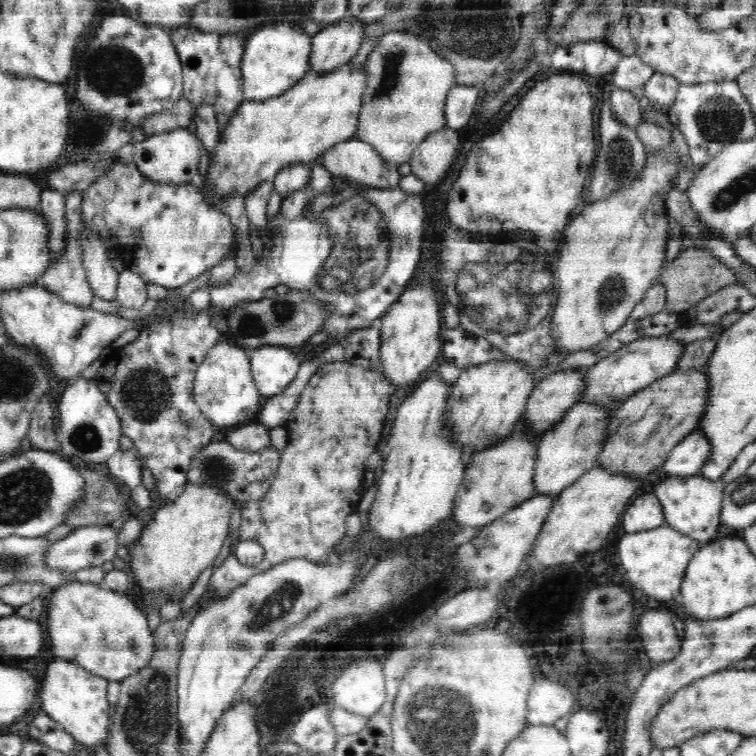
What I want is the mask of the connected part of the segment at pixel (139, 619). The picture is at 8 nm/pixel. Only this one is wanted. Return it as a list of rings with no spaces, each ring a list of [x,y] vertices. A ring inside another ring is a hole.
[[[74,580],[62,588],[58,587],[58,590],[53,592],[46,611],[48,611],[46,628],[48,628],[54,654],[109,682],[120,682],[128,676],[133,676],[138,673],[138,670],[147,666],[152,658],[155,650],[154,632],[148,626],[145,612],[126,595],[100,588],[96,584],[82,584],[82,582]]]

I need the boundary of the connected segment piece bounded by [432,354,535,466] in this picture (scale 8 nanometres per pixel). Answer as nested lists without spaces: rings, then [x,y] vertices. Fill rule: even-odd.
[[[438,354],[432,365],[436,367],[440,379],[452,385],[452,390],[445,398],[443,422],[449,442],[461,452],[461,464],[470,466],[476,454],[512,436],[535,386],[528,382],[528,374],[520,374],[516,366],[480,366],[480,370],[468,370],[468,374],[462,374],[463,368],[445,360],[443,354]]]

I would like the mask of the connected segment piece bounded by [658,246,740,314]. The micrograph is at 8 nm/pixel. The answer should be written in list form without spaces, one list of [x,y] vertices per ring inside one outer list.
[[[696,246],[682,248],[678,256],[663,267],[658,282],[666,289],[665,310],[681,314],[710,294],[720,292],[728,285],[738,284],[740,278],[737,278],[735,271],[726,263],[720,262],[708,248]]]

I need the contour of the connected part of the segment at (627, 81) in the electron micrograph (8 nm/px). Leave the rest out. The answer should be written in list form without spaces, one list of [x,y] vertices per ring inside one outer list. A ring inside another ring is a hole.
[[[638,55],[622,57],[613,73],[613,80],[616,88],[623,90],[636,90],[642,87],[654,76],[652,66],[643,62]]]

